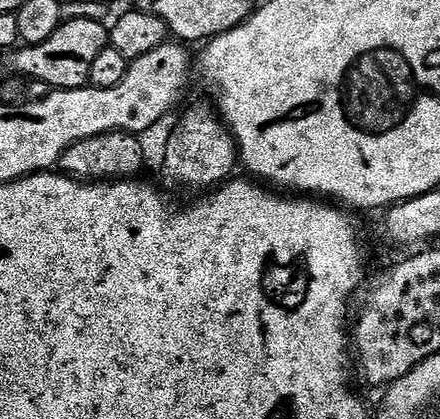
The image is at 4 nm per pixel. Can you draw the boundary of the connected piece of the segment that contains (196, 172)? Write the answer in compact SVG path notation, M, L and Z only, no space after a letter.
M199 105L191 109L175 125L167 146L163 149L163 177L167 180L166 188L171 189L199 189L195 191L211 191L216 187L232 180L231 173L240 164L239 146L235 143L235 137L231 130L223 124L218 112L214 108L206 109Z

